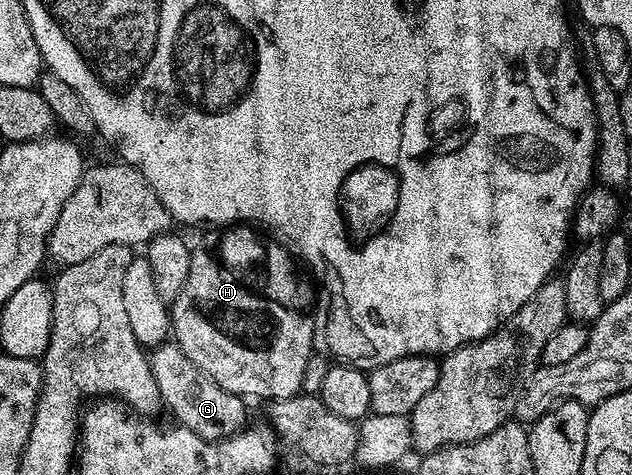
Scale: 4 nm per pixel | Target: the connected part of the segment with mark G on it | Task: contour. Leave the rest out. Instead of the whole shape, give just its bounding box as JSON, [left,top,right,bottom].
[149,341,245,441]

